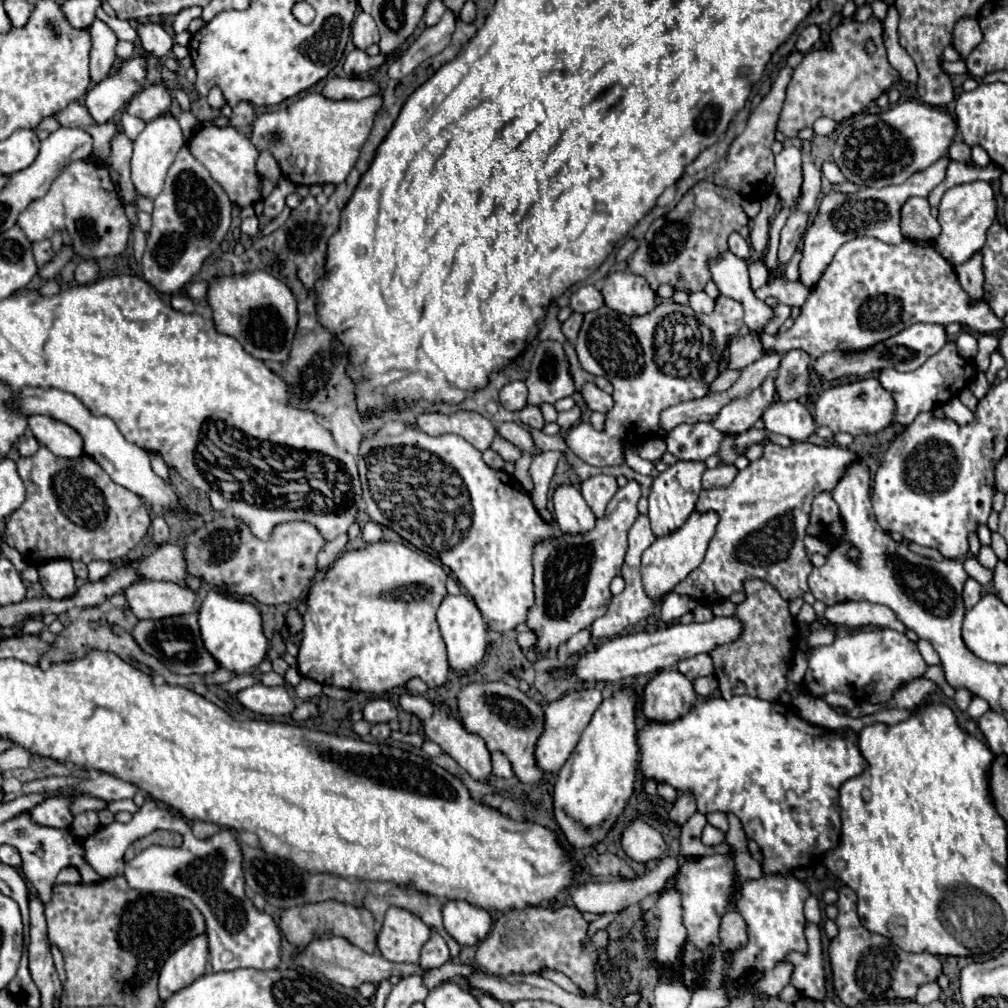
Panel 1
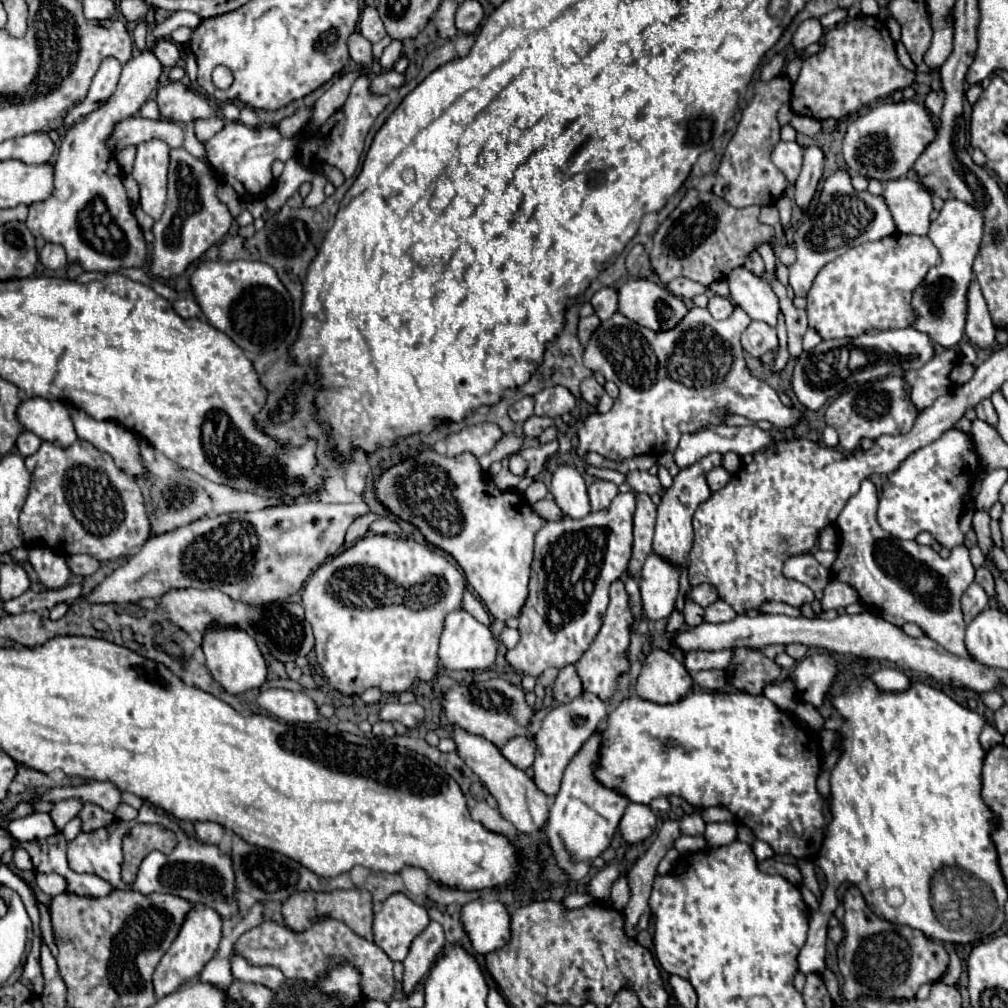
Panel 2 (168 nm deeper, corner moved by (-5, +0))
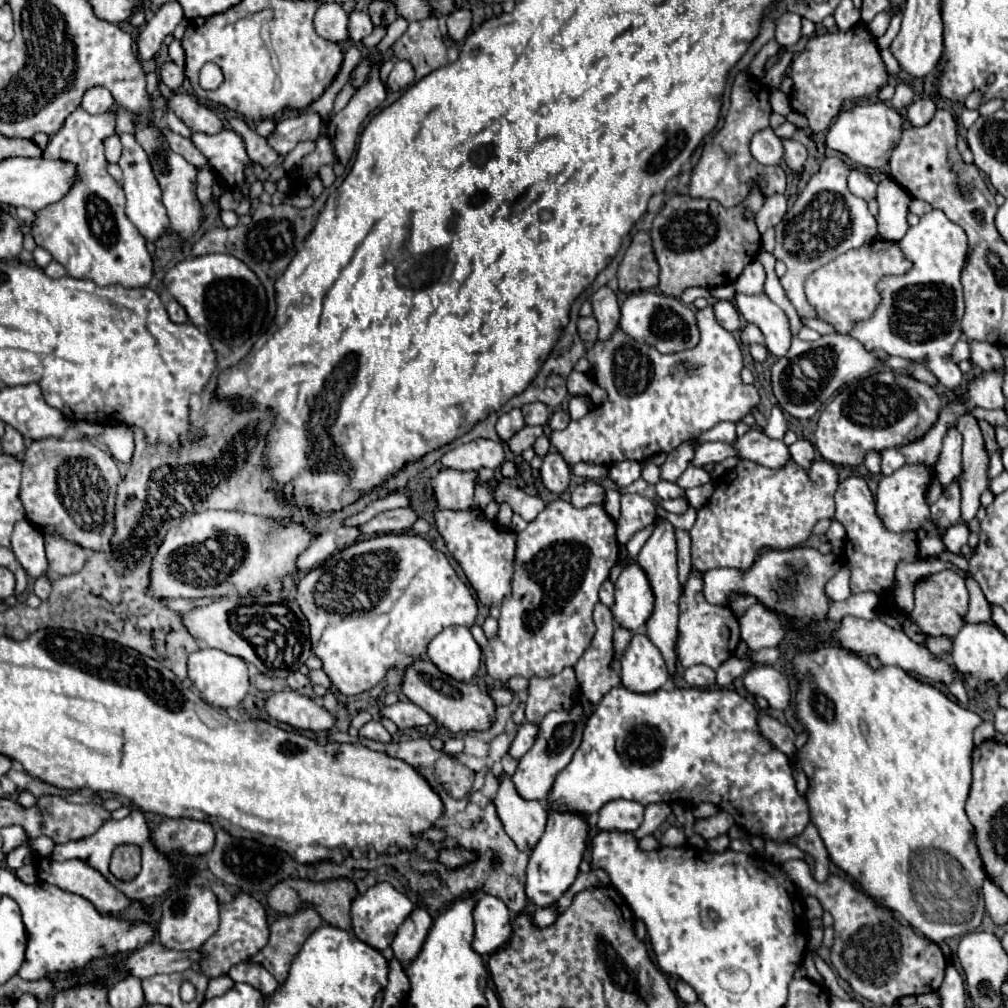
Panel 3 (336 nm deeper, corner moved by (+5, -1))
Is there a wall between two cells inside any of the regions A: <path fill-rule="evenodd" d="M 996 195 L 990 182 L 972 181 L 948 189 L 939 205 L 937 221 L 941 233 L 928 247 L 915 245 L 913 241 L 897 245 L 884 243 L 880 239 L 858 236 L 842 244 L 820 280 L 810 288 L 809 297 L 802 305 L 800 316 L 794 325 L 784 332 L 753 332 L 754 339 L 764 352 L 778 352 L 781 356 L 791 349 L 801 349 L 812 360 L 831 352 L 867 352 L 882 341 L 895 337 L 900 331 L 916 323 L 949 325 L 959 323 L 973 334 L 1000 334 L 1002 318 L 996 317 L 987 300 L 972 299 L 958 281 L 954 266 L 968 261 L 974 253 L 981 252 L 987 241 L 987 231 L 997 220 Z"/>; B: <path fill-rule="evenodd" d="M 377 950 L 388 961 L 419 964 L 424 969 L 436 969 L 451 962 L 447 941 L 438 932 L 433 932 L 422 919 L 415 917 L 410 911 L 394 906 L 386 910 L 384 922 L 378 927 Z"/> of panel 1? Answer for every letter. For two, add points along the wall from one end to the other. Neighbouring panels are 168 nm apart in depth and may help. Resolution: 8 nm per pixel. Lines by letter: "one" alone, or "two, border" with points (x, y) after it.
A: two, border (932, 242), (932, 245), (953, 266)
B: two, border (432, 931), (420, 949), (419, 964)

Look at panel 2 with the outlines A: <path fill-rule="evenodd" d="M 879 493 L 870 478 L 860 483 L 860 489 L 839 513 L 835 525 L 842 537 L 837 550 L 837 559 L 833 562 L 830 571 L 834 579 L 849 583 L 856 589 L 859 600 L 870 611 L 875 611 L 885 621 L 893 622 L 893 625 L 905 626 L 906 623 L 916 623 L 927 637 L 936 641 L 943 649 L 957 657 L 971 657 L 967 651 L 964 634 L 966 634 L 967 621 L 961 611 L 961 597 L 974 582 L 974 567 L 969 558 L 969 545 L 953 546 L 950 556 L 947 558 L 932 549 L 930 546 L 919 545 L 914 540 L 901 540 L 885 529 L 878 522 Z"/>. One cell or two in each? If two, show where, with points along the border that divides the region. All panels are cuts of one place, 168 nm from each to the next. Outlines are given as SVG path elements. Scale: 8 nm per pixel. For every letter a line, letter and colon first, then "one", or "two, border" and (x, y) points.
A: one

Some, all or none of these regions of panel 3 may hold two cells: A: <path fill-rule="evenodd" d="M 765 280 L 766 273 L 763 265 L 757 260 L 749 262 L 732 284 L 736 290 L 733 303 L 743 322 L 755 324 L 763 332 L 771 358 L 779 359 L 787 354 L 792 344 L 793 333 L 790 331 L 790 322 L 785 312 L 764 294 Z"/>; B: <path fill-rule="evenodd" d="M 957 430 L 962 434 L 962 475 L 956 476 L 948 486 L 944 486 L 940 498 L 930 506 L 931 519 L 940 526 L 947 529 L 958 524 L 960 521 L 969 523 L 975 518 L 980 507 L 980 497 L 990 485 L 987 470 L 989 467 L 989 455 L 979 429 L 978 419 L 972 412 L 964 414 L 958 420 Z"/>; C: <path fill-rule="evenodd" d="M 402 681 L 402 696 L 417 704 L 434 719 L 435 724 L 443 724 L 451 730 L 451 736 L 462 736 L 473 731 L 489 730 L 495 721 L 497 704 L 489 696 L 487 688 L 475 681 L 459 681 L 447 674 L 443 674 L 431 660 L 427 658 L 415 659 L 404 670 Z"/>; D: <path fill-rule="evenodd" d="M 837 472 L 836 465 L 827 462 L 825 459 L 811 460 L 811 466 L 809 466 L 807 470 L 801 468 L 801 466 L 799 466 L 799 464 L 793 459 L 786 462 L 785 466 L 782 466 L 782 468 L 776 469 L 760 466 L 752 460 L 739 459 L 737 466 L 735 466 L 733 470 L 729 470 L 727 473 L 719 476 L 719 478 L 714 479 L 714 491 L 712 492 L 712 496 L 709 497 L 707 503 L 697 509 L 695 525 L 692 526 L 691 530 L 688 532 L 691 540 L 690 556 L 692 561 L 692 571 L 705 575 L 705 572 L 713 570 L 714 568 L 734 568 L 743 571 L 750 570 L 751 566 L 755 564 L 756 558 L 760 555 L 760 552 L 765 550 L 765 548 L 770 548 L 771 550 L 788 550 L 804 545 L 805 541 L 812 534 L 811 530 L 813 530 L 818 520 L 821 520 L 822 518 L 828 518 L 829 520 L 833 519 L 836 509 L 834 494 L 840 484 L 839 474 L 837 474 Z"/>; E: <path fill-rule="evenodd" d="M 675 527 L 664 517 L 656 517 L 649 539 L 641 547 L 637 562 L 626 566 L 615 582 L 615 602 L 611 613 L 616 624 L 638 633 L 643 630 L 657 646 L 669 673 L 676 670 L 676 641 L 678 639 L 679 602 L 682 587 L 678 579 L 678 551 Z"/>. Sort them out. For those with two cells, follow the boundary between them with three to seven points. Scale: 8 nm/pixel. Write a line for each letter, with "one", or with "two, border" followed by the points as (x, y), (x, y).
A: two, border (736, 292), (750, 293), (763, 293)
B: two, border (961, 475), (959, 478), (959, 505), (962, 520)
C: one
D: one
E: two, border (636, 562), (646, 575), (654, 595), (652, 612), (646, 620), (644, 628)

